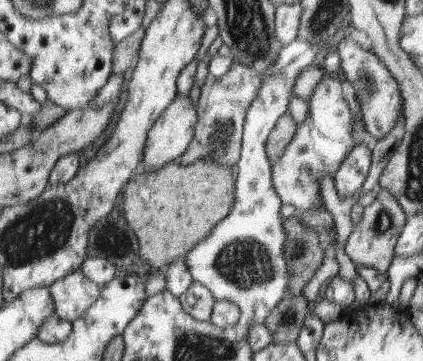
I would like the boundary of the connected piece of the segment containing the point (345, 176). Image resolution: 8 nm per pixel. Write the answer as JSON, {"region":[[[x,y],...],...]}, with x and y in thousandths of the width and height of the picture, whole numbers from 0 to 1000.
{"region":[[[849,399],[813,446],[801,474],[785,490],[794,532],[809,551],[830,546],[856,521],[879,457],[879,418],[861,399]]]}

